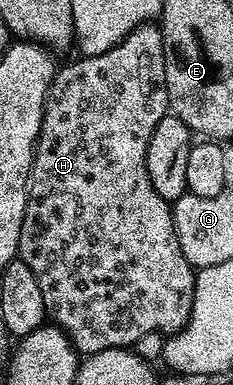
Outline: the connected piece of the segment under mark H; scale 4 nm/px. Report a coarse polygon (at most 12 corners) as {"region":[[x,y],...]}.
{"region":[[162,30],[56,70],[18,258],[80,356],[186,327]]}

